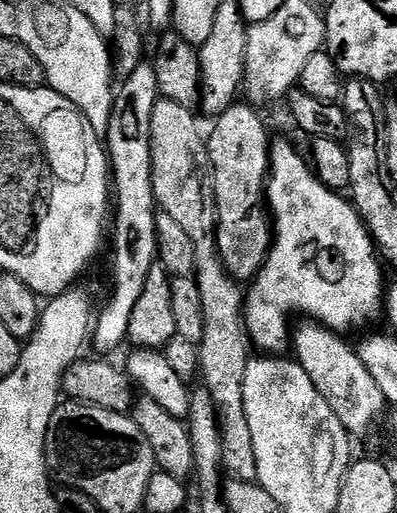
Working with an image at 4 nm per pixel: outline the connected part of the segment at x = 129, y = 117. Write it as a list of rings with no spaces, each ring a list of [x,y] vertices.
[[[144,64],[137,68],[137,72],[133,72],[133,76],[122,79],[118,83],[117,89],[114,91],[113,97],[115,103],[111,109],[109,116],[109,128],[105,135],[105,149],[109,159],[109,177],[113,183],[113,224],[115,220],[115,235],[110,235],[109,246],[115,249],[115,287],[111,290],[111,299],[103,306],[103,311],[98,311],[97,317],[93,322],[93,346],[100,350],[98,353],[107,356],[110,350],[115,350],[119,345],[124,345],[127,342],[127,333],[129,332],[129,316],[133,316],[133,307],[137,305],[137,300],[141,296],[142,290],[145,289],[145,279],[149,277],[149,268],[153,268],[157,264],[157,255],[159,252],[159,241],[157,240],[157,224],[155,223],[155,215],[157,213],[157,203],[155,200],[155,193],[153,192],[153,168],[151,167],[151,121],[153,120],[153,108],[159,103],[161,97],[159,93],[159,81],[157,80],[157,72],[154,65]]]

